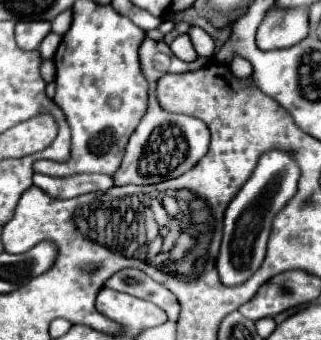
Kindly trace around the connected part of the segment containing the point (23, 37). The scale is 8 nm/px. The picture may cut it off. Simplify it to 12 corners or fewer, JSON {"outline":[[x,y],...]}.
{"outline":[[18,22],[16,42],[36,50],[50,22]]}

